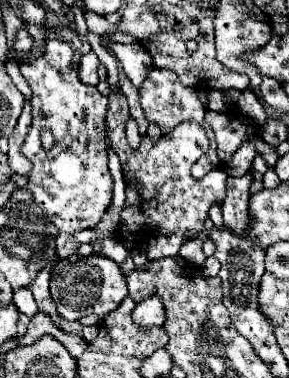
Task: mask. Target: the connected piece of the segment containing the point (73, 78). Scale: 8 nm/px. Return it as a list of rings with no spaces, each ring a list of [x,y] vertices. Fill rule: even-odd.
[[[49,39],[45,53],[39,59],[21,65],[21,73],[33,89],[33,123],[21,147],[23,155],[33,163],[33,169],[25,175],[25,189],[45,211],[51,223],[55,223],[63,233],[93,229],[111,205],[113,193],[113,179],[107,169],[105,151],[107,99],[97,91],[97,87],[89,87],[79,81],[79,73],[77,67],[71,65],[71,57],[73,49],[67,43]],[[43,129],[49,129],[55,135],[55,145],[49,151],[41,147],[39,133]]]

